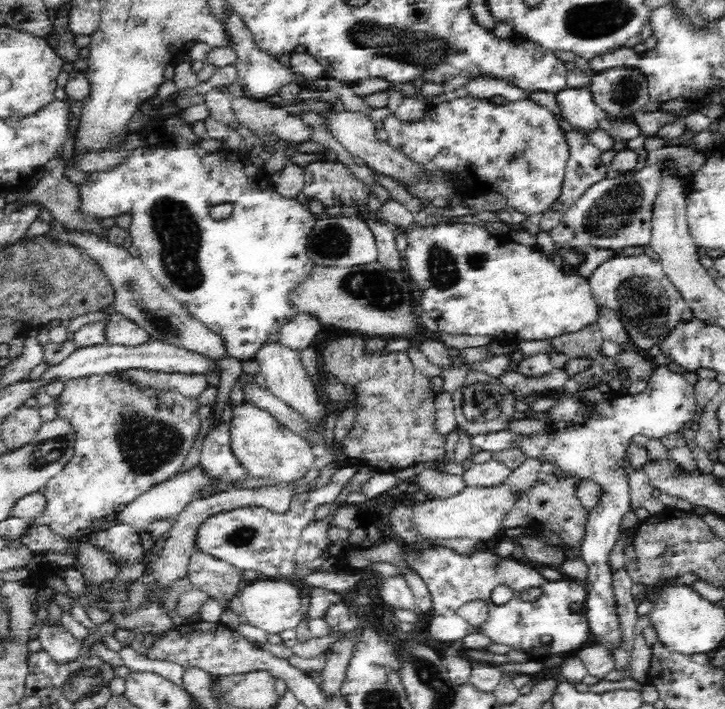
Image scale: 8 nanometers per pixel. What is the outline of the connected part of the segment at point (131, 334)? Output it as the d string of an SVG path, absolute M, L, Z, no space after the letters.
M124 316L112 317L104 324L104 340L110 344L138 346L150 339L149 332Z

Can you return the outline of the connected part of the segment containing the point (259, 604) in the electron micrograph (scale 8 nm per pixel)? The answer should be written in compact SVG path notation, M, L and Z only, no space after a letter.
M259 577L238 593L247 623L266 634L280 634L284 630L294 630L302 622L302 594L298 586L284 580L268 580Z

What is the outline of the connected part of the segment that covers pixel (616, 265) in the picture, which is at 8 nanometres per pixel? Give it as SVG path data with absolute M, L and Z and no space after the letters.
M646 254L640 256L618 256L602 263L587 277L590 293L600 308L610 309L622 320L626 332L629 334L635 348L647 353L654 344L660 344L671 330L681 321L686 303L676 287L663 271L662 263L655 261Z

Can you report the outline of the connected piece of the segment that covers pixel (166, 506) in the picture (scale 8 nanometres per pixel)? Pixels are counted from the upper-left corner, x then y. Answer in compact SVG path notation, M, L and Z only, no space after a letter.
M198 465L194 466L190 471L169 479L167 482L162 482L162 484L154 486L151 490L135 498L136 500L130 502L126 508L119 513L120 519L122 519L124 523L134 525L134 527L138 527L138 530L144 531L154 519L170 519L178 516L186 507L186 504L195 500L194 493L197 490L206 489L208 486L212 486L211 481L202 473Z

